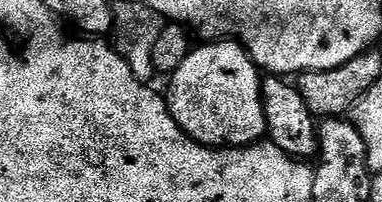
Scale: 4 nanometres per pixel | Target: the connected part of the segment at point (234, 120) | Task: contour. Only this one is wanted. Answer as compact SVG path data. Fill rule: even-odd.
M215 39L203 46L192 48L191 52L170 74L171 94L165 100L175 122L179 124L195 141L212 147L239 149L243 145L256 144L267 137L267 124L263 110L263 87L261 70L252 61L246 49L234 39Z

